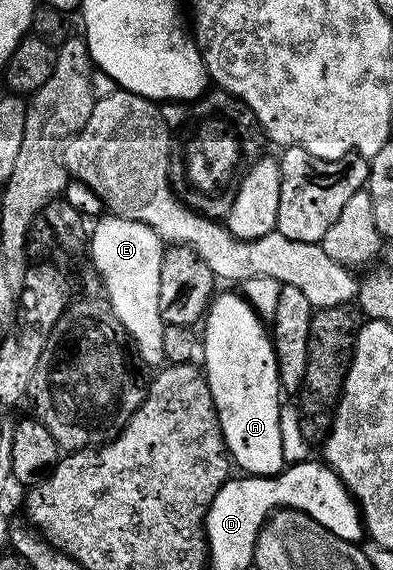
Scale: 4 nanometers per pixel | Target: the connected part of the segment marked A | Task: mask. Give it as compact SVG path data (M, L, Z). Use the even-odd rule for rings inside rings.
M237 291L236 293L226 292L223 296L218 294L211 299L210 307L206 309L204 317L205 324L206 329L201 329L200 332L202 337L201 363L204 365L204 375L210 387L222 437L233 467L243 468L241 471L247 476L273 478L287 467L288 461L284 458L284 446L280 442L280 410L283 401L278 400L278 396L280 397L278 363L271 333L253 305Z

